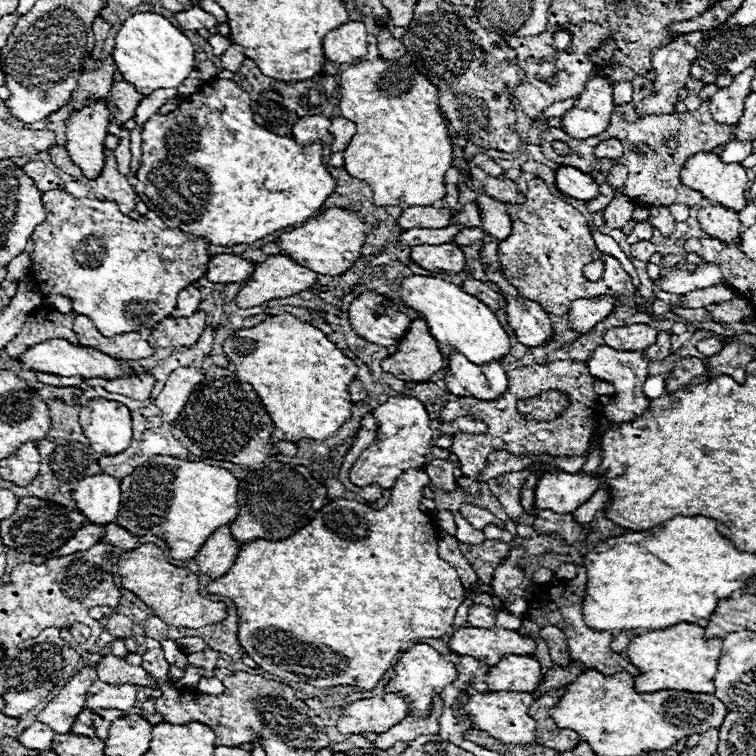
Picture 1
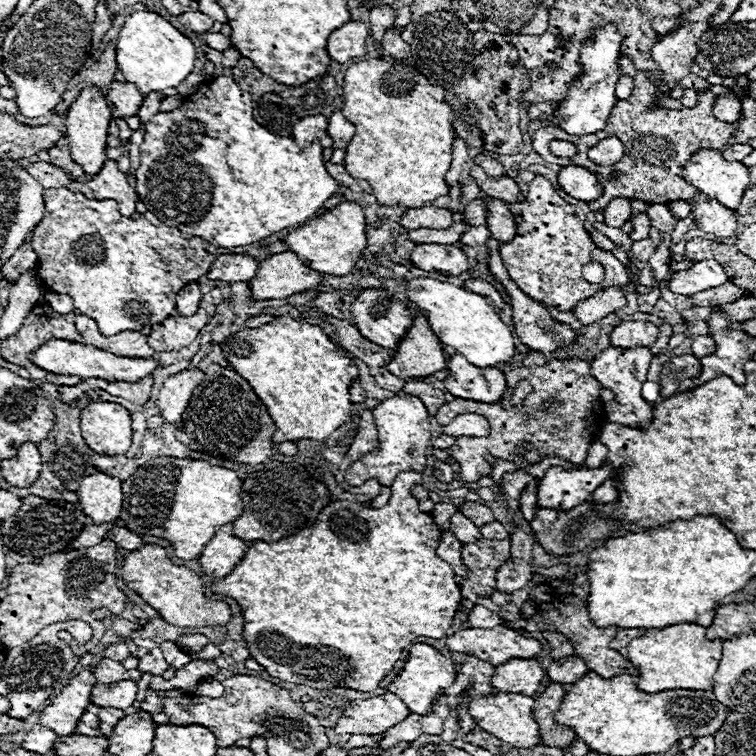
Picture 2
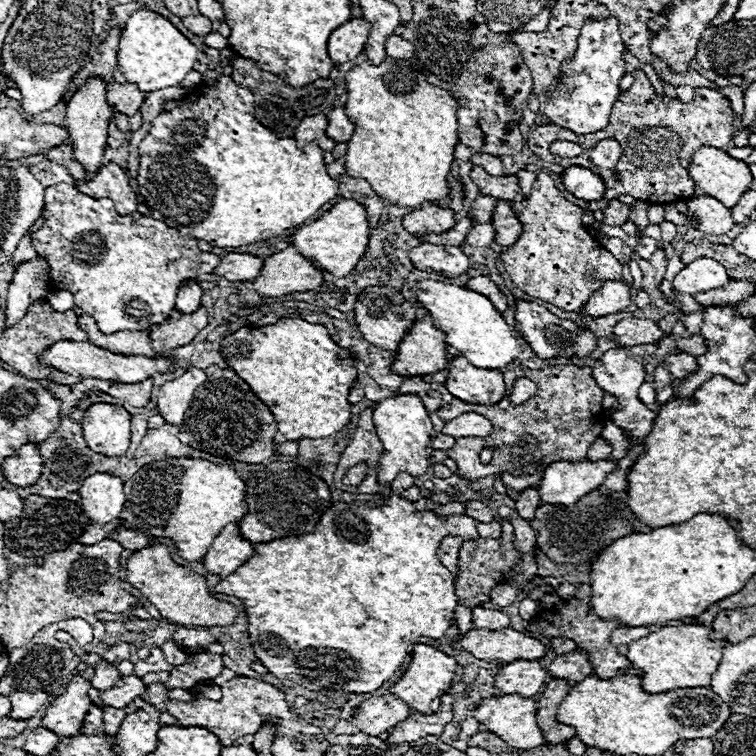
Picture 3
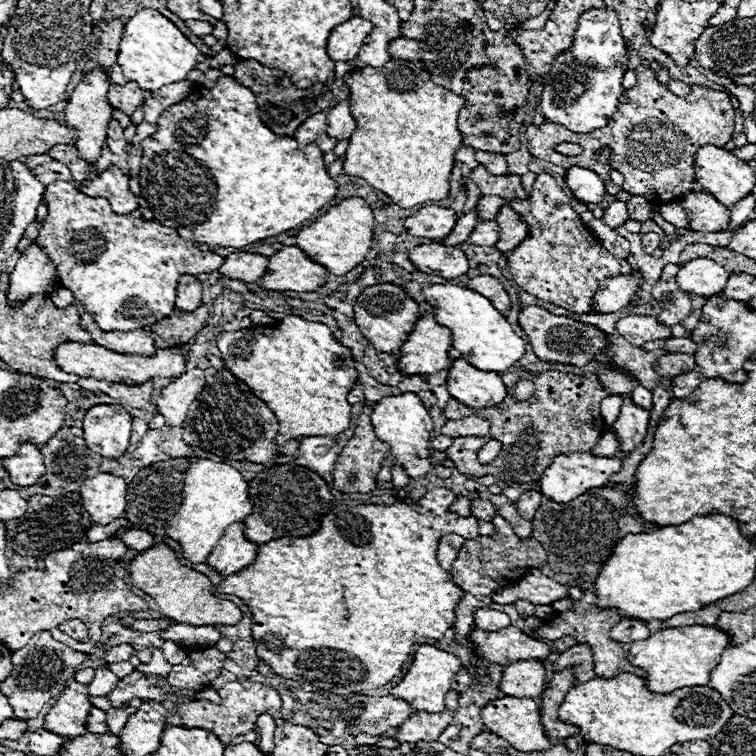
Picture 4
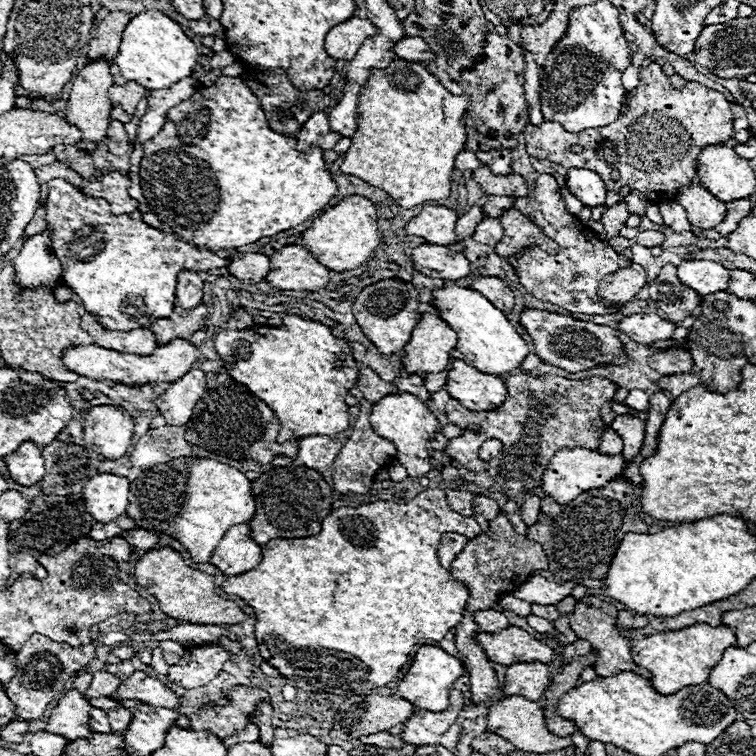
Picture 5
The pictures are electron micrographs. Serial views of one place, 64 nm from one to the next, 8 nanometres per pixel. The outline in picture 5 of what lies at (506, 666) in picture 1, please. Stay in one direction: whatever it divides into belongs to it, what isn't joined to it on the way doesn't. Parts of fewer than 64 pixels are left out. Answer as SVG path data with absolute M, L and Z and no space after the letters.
M516 662L508 666L502 690L506 696L524 696L528 700L540 700L550 682L548 666L540 662Z

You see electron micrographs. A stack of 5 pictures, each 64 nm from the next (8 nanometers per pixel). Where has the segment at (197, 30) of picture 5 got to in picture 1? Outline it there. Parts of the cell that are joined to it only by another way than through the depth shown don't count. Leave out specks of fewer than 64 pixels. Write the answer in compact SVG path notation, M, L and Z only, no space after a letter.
M194 6L194 8L190 8L188 12L180 12L180 14L176 14L176 20L178 20L178 24L182 26L182 28L186 28L186 30L200 30L200 28L214 28L218 22L216 22L216 18L212 18L208 12L204 12L202 8L198 8L198 6Z

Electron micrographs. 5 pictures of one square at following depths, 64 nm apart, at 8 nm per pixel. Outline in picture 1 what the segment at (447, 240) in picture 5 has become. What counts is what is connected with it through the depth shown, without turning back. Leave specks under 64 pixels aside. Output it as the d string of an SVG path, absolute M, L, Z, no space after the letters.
M404 208L398 226L408 228L446 228L452 222L452 212L448 208Z

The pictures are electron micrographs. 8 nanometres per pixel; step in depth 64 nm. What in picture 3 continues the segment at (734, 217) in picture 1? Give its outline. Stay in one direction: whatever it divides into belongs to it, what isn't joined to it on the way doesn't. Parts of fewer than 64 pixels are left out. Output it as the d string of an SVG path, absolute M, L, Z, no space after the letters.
M712 196L706 198L690 198L688 204L688 218L692 220L692 226L696 230L702 230L704 234L726 234L732 230L732 210L714 200Z

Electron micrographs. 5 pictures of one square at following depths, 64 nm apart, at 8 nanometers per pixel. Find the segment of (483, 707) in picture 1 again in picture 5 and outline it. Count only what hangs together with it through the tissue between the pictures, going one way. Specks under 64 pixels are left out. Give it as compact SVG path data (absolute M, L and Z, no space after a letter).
M506 696L490 706L488 730L510 740L510 744L514 744L518 750L524 750L524 752L552 752L554 748L572 748L574 746L570 736L568 738L550 736L546 722L544 722L542 706L538 702L532 702L532 700L526 700L520 696Z

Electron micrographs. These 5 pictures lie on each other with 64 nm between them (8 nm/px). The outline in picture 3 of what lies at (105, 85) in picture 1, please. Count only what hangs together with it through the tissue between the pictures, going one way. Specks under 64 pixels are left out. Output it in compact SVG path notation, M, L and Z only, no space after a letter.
M114 28L106 40L100 44L98 48L98 58L94 60L94 66L86 66L84 70L80 70L74 80L68 84L66 94L62 98L64 104L68 104L68 100L74 96L74 92L88 80L88 78L102 78L106 84L112 80L112 72L116 70L116 52L118 52L118 40L120 40L120 30Z

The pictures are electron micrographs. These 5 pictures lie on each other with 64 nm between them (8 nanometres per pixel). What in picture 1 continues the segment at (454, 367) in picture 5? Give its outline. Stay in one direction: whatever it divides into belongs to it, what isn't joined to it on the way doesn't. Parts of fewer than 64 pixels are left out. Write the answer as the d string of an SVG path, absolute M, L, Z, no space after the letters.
M450 354L446 366L446 388L454 396L478 396L480 400L494 400L508 388L506 372L498 360L488 364L472 364L462 354Z

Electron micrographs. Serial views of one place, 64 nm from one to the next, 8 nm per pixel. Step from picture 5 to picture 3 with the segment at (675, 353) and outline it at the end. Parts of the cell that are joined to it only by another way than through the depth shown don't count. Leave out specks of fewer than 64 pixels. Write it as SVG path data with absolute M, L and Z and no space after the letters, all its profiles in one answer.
M682 352L682 354L672 354L664 360L664 368L672 374L672 376L690 376L698 370L696 358Z

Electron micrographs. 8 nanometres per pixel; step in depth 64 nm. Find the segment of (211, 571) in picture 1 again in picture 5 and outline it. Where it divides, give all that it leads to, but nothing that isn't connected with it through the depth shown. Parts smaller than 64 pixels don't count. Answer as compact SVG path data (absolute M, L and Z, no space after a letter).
M238 524L226 530L226 536L220 540L216 552L210 556L210 564L214 564L222 574L234 576L248 572L260 564L262 546L254 544L248 536L248 524Z

